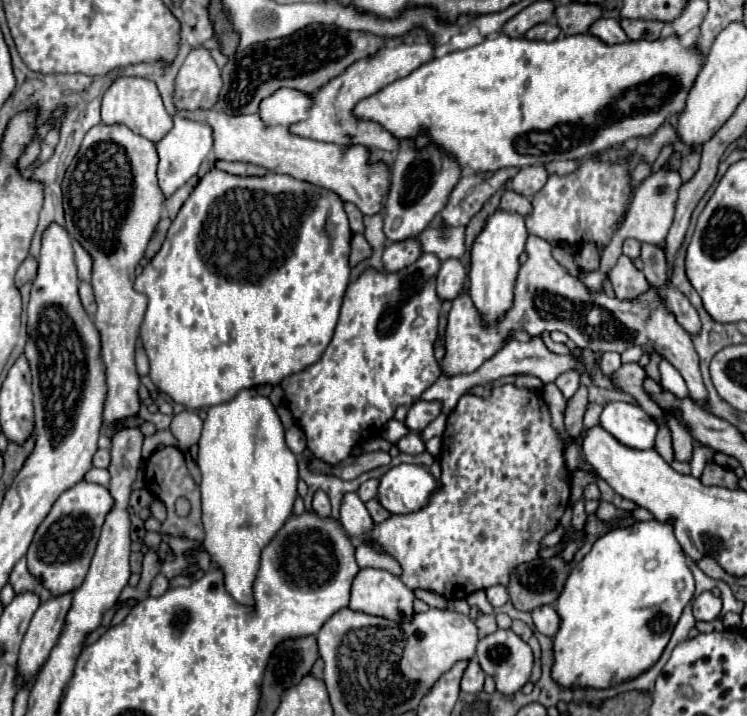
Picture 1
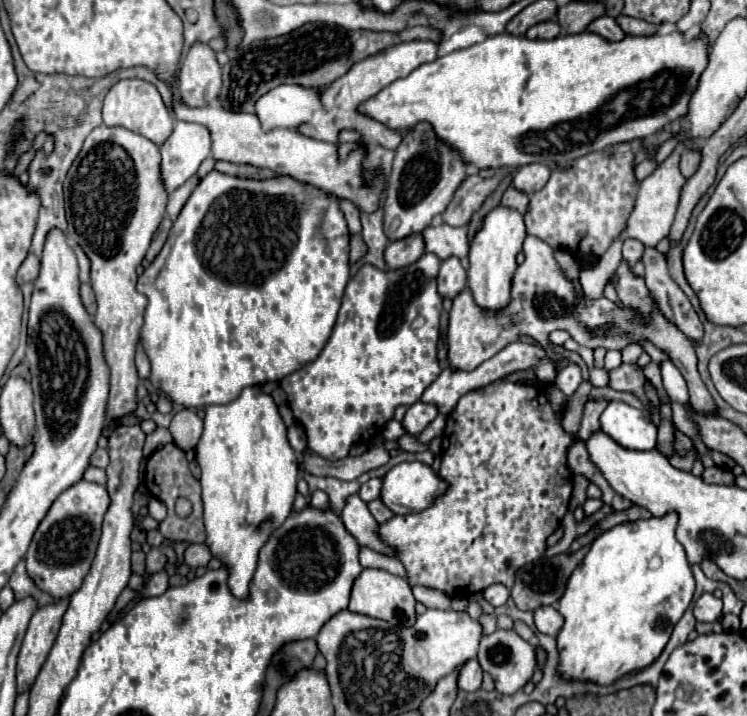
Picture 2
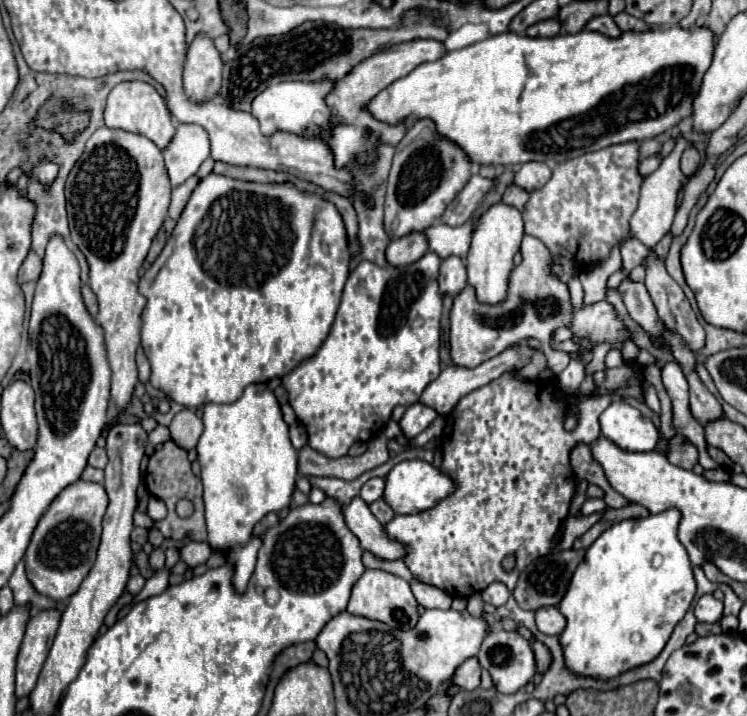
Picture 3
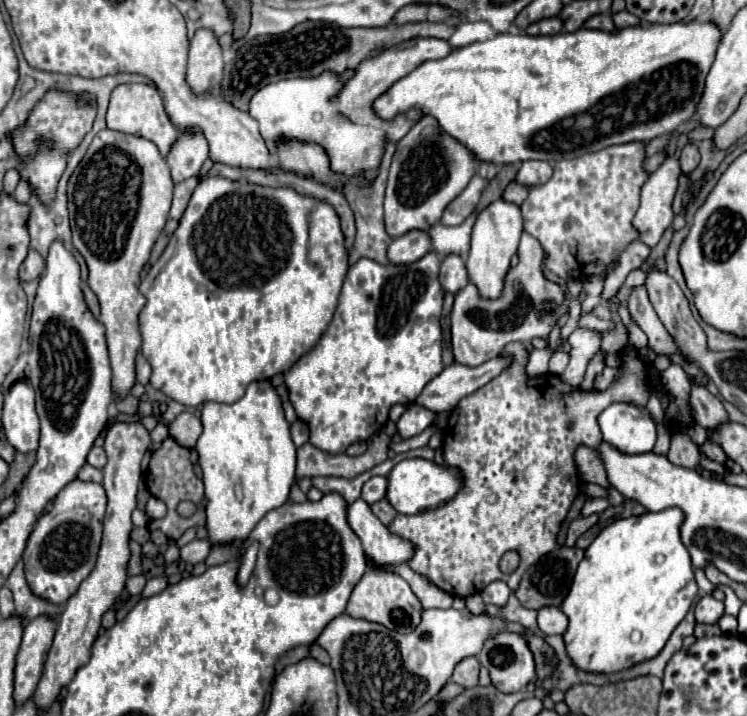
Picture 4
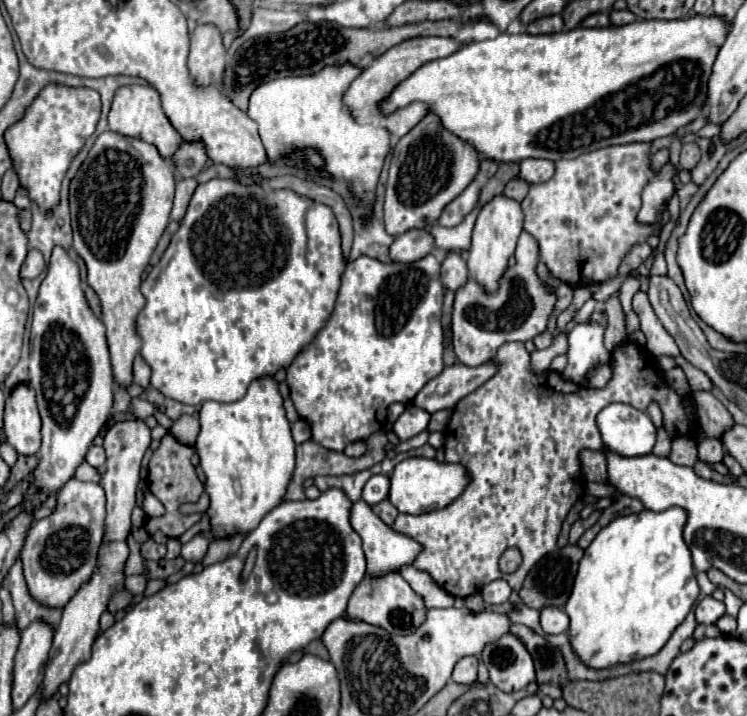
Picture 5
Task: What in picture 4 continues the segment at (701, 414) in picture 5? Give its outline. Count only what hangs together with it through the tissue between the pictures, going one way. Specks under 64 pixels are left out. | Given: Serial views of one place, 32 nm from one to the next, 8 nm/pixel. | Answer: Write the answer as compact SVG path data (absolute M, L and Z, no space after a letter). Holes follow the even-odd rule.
M694 382L690 390L690 410L692 410L692 418L706 430L712 430L716 424L728 422L722 402L714 398L704 386Z

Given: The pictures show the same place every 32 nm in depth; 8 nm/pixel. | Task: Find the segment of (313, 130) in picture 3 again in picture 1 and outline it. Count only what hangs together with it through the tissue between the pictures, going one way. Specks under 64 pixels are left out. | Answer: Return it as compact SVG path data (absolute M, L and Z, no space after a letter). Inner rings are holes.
M280 88L268 100L260 102L260 118L266 124L290 126L308 116L308 108L312 106L312 96L302 94L290 88Z

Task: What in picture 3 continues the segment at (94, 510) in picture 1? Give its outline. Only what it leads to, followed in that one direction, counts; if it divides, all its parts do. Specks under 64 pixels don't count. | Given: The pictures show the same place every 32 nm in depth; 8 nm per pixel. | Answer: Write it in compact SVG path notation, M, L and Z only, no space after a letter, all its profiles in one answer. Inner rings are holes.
M78 480L74 484L70 484L68 488L64 488L56 500L50 504L48 512L42 516L42 520L38 522L30 546L26 550L24 562L26 562L26 574L28 580L34 584L34 588L40 594L50 596L54 602L62 602L66 598L70 598L82 584L82 580L86 578L86 574L90 572L94 560L96 560L96 550L100 544L100 534L102 534L102 516L108 508L108 494L104 490L102 484L96 482L86 482L86 480Z

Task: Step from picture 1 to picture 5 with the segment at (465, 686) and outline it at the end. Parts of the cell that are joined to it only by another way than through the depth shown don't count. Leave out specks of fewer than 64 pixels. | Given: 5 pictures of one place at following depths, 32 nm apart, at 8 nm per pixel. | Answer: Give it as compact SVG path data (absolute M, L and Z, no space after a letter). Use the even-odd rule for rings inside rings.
M466 656L464 660L460 660L454 668L452 680L464 686L472 686L478 678L478 658L476 656Z

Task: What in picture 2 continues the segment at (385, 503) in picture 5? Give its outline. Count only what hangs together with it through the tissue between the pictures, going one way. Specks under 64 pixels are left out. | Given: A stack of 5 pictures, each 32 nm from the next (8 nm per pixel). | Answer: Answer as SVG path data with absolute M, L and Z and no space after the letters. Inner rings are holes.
M372 500L372 502L368 502L368 510L372 512L372 516L374 516L374 520L378 522L378 524L382 524L382 522L386 522L386 520L390 520L394 514L382 504L382 500Z

